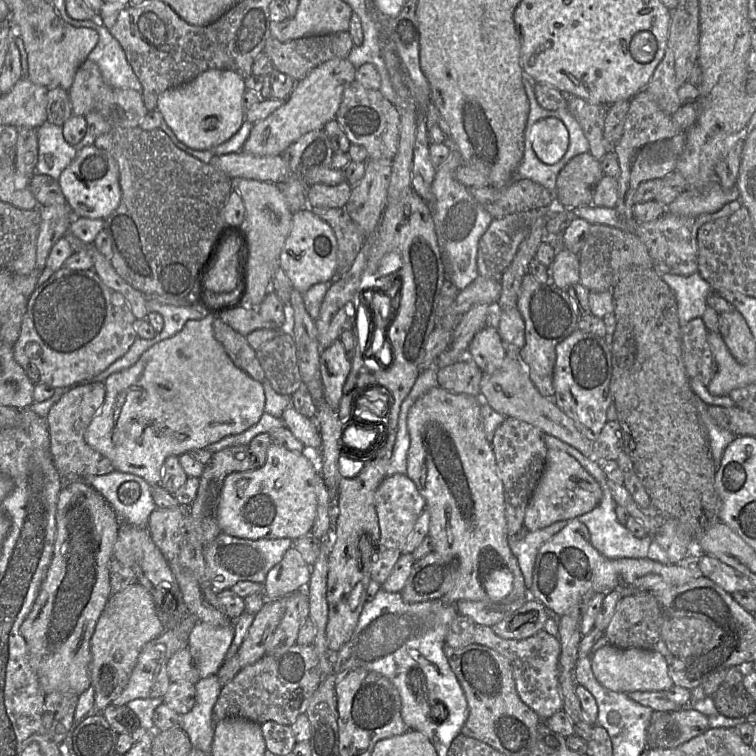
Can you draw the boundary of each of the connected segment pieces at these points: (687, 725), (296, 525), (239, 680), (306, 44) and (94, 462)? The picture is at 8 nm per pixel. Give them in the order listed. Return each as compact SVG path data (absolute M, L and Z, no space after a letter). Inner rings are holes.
M693 709L654 712L646 749L675 748L709 729L708 716Z
M272 442L267 449L267 460L263 466L232 472L224 479L217 515L222 532L250 540L289 538L293 541L310 533L318 503L317 475L317 461L310 453L294 452Z
M295 644L282 654L265 654L254 664L242 668L225 686L212 710L215 725L230 717L264 724L269 721L291 726L306 712L312 695L321 682L319 658L312 645Z
M342 31L298 38L287 42L280 42L270 36L265 43L263 53L270 58L276 70L299 81L305 78L312 69L330 59L348 58L353 47L354 43L349 31Z
M88 381L72 385L51 407L45 417L50 439L50 453L62 482L83 479L88 474L108 474L115 470L111 461L85 440L85 431L96 412L103 405L105 395L105 383L101 381Z

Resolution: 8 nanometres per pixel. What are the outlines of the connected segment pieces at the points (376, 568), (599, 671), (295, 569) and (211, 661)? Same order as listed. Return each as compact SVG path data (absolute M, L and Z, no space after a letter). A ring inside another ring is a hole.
M404 474L386 476L374 494L374 505L378 517L380 538L377 554L369 570L371 580L383 584L391 574L397 560L403 553L415 523L425 509L424 498L419 494L414 482Z
M607 644L591 656L592 671L597 681L614 692L667 691L674 683L668 673L668 665L662 654L645 649L620 649Z
M291 546L279 563L267 573L262 595L266 599L285 598L303 590L309 584L311 566L300 552Z
M198 622L188 638L188 649L200 679L217 675L234 639L233 624L214 626Z

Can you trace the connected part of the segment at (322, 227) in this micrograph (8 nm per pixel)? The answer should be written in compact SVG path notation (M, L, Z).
M309 208L292 215L291 230L280 253L280 268L294 289L306 292L317 283L331 282L337 277L337 239L331 226Z

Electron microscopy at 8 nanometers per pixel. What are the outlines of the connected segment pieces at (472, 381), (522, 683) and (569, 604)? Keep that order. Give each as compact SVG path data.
M469 358L437 369L437 381L441 388L479 398L482 376L481 369Z
M476 625L473 642L494 649L509 661L519 697L537 713L541 721L563 710L563 700L559 693L558 681L561 653L561 644L558 637L542 630L525 639L505 639L498 636L491 626Z
M574 518L540 547L529 592L531 598L541 602L548 611L563 616L589 591L607 594L622 586L650 590L659 583L682 585L701 576L703 574L696 563L665 565L647 557L609 559L593 547L587 526Z

